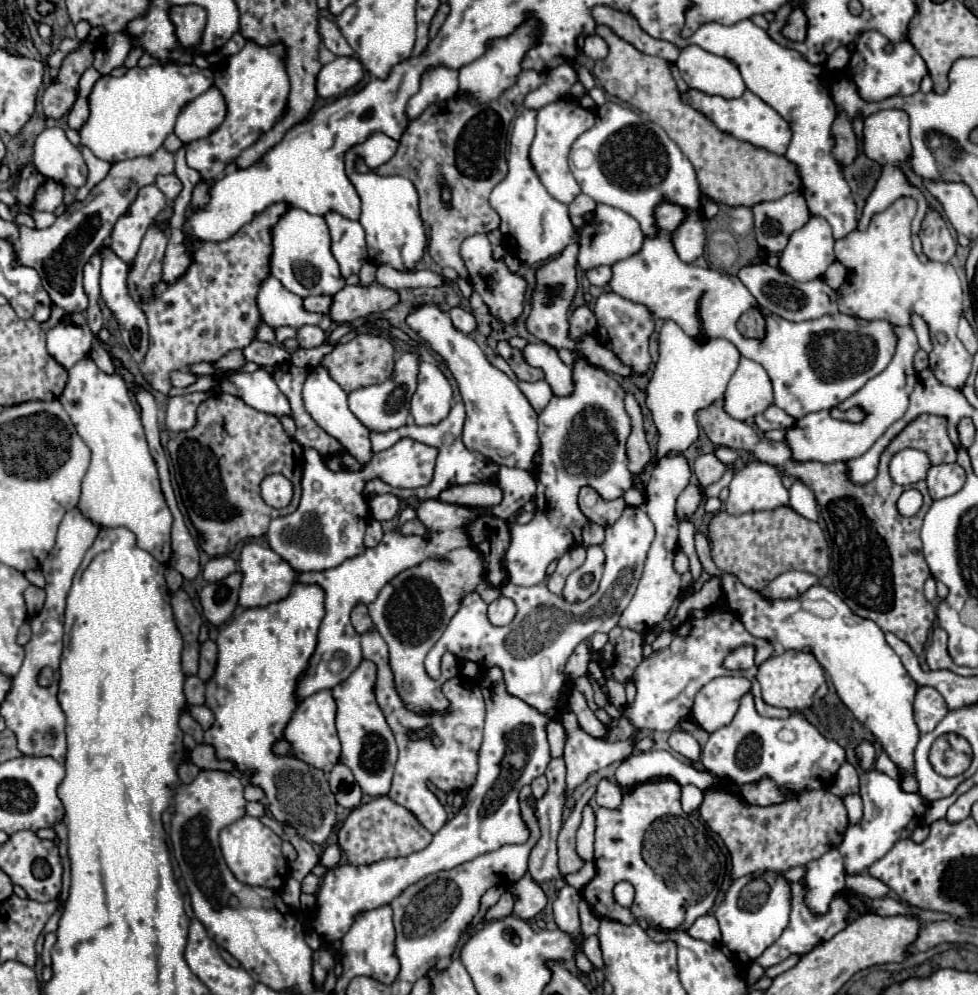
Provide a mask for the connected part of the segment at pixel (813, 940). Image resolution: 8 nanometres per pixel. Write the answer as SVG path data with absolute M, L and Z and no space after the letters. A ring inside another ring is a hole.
M791 883L791 893L793 893L793 897L791 897L791 919L789 919L789 925L785 927L781 937L771 947L767 947L767 951L763 951L763 955L759 955L759 959L755 959L755 963L759 963L761 967L773 967L773 965L785 961L791 955L805 955L805 953L813 951L819 943L825 943L831 937L835 937L839 931L843 931L851 923L849 913L853 911L853 905L851 905L851 901L849 901L849 897L845 893L835 895L835 899L831 899L831 907L829 907L827 915L811 913L811 909L805 903L807 887L803 883Z

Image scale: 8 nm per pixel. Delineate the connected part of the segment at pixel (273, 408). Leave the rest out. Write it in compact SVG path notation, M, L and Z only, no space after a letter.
M257 369L255 373L235 373L223 377L219 389L223 393L243 399L249 407L261 413L269 413L275 417L291 415L289 399L279 391L273 377L265 369Z

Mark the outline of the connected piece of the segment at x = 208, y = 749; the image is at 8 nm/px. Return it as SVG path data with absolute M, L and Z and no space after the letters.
M205 743L197 745L191 751L191 761L203 771L233 771L235 769L235 765L231 761L219 761L215 757L215 749Z

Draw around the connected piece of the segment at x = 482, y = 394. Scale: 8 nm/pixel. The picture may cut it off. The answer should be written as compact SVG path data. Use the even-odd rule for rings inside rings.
M421 305L417 313L411 313L407 317L407 325L423 337L433 351L437 351L449 371L453 373L465 409L467 409L467 419L463 425L463 443L469 451L477 451L491 459L497 465L507 465L507 467L519 467L525 471L531 471L531 475L537 473L535 465L535 455L541 449L539 435L537 435L537 413L527 401L527 397L519 391L515 381L511 381L503 371L495 369L479 345L457 331L451 325L451 319L447 313L443 313L437 305Z

